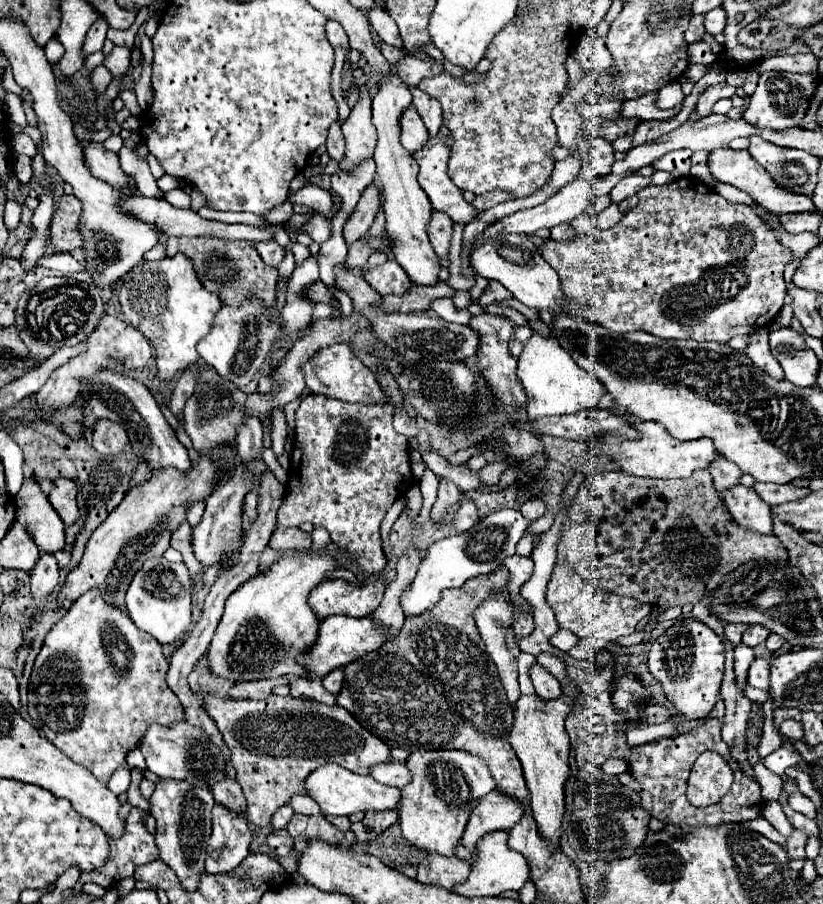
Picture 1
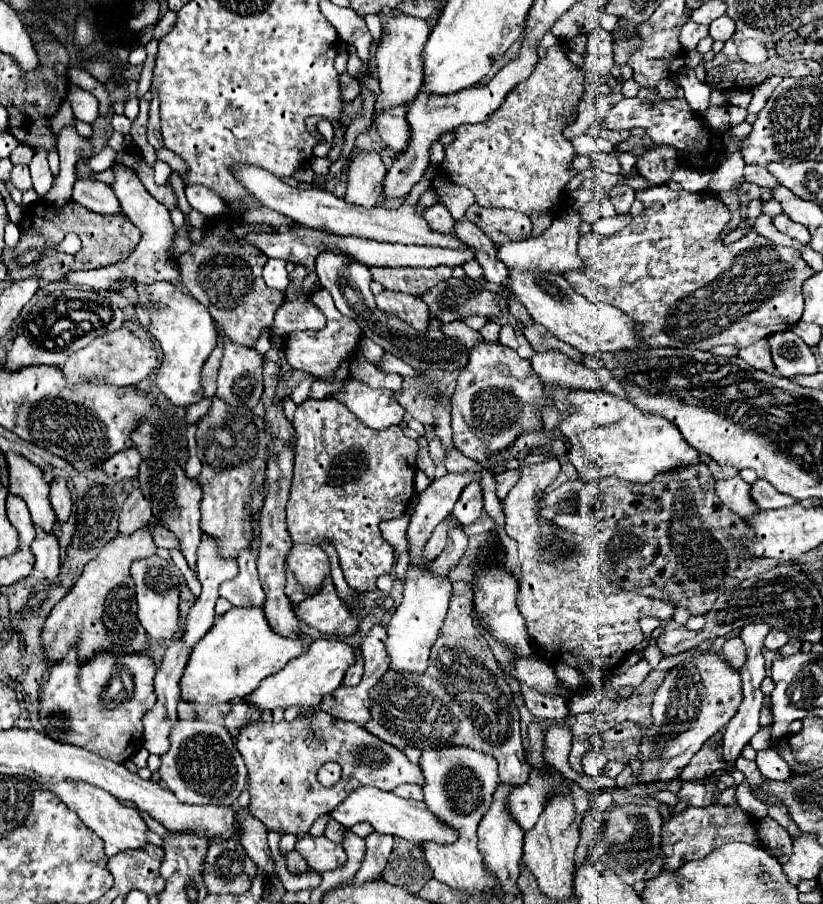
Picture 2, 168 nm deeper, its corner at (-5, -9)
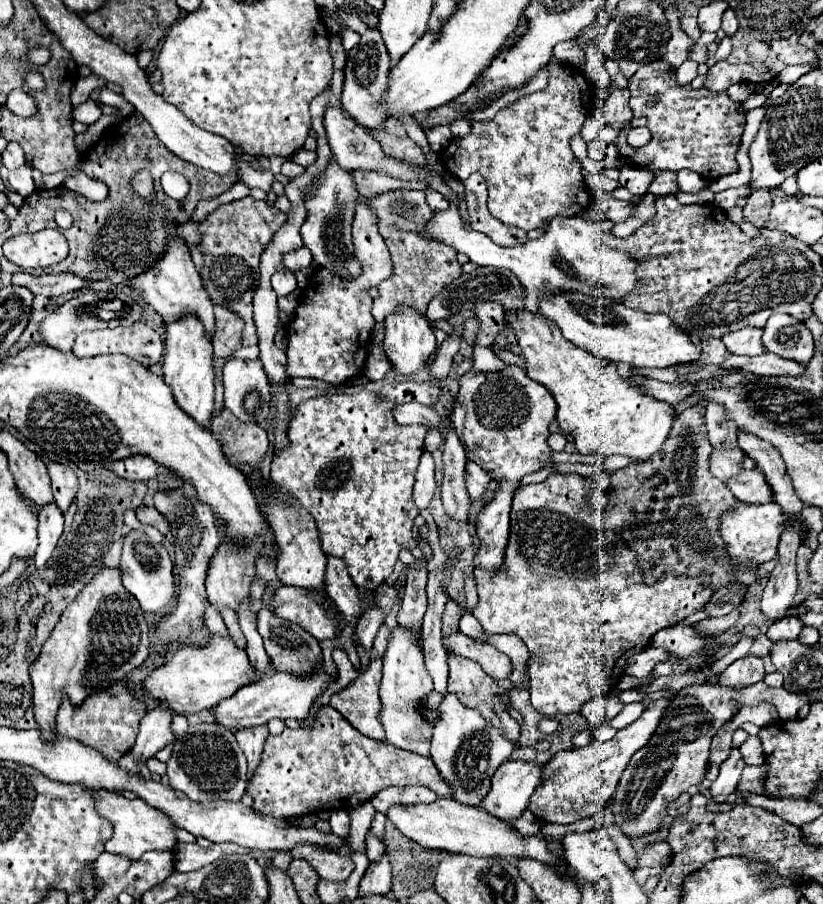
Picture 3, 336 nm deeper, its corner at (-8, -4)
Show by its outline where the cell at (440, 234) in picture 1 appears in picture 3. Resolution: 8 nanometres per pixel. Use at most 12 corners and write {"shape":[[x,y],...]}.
{"shape":[[425,189],[427,203],[435,213],[449,209],[447,199]]}

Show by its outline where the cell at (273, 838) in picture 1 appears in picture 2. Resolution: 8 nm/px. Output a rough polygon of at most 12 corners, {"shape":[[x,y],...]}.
{"shape":[[296,850],[288,852],[288,872],[304,874],[308,864]]}

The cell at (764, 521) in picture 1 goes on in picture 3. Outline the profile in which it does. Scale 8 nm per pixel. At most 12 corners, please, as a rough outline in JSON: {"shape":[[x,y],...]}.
{"shape":[[741,449],[711,453],[713,475],[727,483],[743,471]]}

